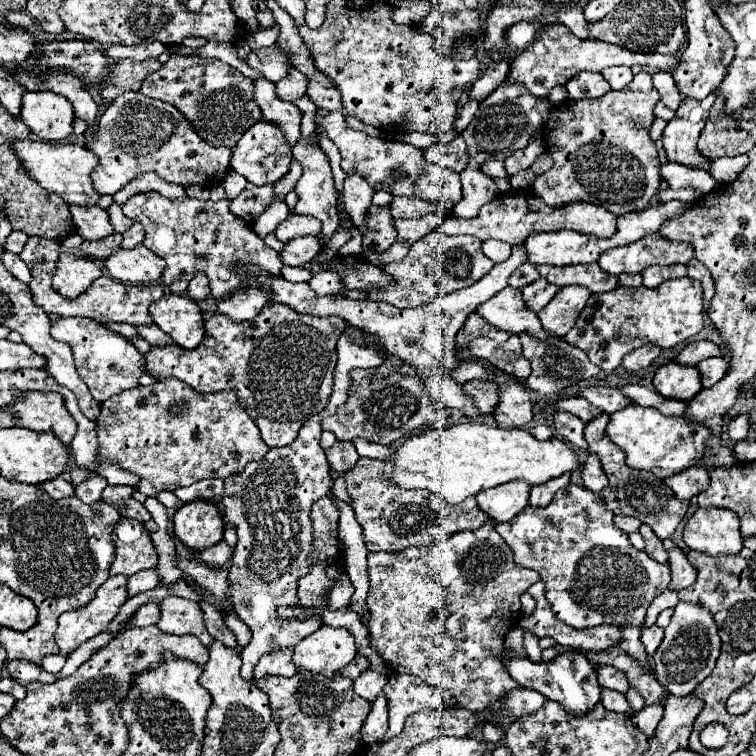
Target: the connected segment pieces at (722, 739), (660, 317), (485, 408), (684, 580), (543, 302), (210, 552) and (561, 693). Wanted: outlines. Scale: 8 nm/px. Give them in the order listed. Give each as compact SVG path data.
M710 723L702 735L700 735L700 741L704 743L704 747L708 749L718 749L723 747L728 740L728 730L720 723Z
M682 277L666 281L656 289L622 287L608 293L592 293L582 309L576 325L564 337L570 345L582 349L594 365L604 371L614 371L622 357L646 343L656 343L662 349L676 347L702 331L702 287L696 279Z
M472 379L464 385L466 395L470 395L474 399L476 409L486 415L492 413L492 409L498 403L498 385L494 381L486 381L486 379Z
M664 539L664 547L668 547L670 555L670 571L672 571L672 581L668 589L680 591L684 587L690 587L696 581L696 569L690 565L688 557L676 547L672 539Z
M536 279L534 283L530 283L528 287L522 289L522 295L526 299L526 305L532 309L532 311L542 311L552 299L554 295L558 293L560 289L552 283L548 283L546 279Z
M220 541L216 543L214 547L208 547L206 551L192 551L192 555L202 561L202 563L208 563L208 565L224 565L230 555L232 555L232 549L228 547L226 541Z
M504 649L502 663L504 663L506 671L510 673L510 677L520 687L534 689L534 691L542 693L546 699L562 703L562 707L572 715L582 715L586 709L592 709L600 701L600 685L596 681L596 669L578 651L562 653L562 655L554 657L550 663L542 663L542 661L534 663L528 657L520 657L520 655L514 655L508 649Z

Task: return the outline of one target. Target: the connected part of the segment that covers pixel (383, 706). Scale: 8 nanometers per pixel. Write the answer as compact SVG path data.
M378 695L376 701L372 703L372 711L368 713L362 725L362 741L376 743L382 739L386 729L388 729L388 703L384 695Z

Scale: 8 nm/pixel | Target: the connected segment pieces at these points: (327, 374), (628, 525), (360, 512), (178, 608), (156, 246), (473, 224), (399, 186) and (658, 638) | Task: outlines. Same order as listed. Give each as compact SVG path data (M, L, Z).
M272 303L262 307L254 321L234 323L226 315L212 315L206 321L204 343L196 349L182 349L178 345L156 345L144 353L146 365L144 371L154 379L176 377L200 393L214 393L222 389L236 389L242 407L250 409L250 355L252 355L252 417L262 433L262 441L272 447L290 445L302 427L302 423L318 415L332 395L334 385L334 369L336 369L336 341L342 335L346 323L338 317L310 317L290 311L290 307L282 307L280 303Z
M614 517L614 523L616 523L616 527L620 527L622 531L626 531L626 533L634 533L634 531L638 531L640 529L640 521L638 519L634 519L634 517Z
M362 457L354 469L344 473L348 493L352 497L352 509L356 521L362 527L364 543L368 551L402 551L412 545L432 545L448 539L450 535L464 529L478 529L486 523L484 511L478 509L476 497L452 505L442 497L428 491L406 491L388 481L392 471L390 461L376 461Z
M166 597L160 603L160 619L156 627L170 635L196 635L206 647L210 641L214 641L204 627L198 603L182 597Z
M138 193L132 195L122 211L128 219L138 221L146 229L144 245L154 251L158 257L166 261L162 281L172 293L186 293L192 275L204 271L210 279L210 289L216 299L222 295L236 291L238 287L246 287L250 277L234 275L230 271L230 263L258 263L262 269L270 271L270 275L280 275L282 261L278 253L270 249L248 225L244 219L238 219L228 209L230 201L198 201L190 197L182 199L166 199L160 193Z
M512 189L508 193L498 193L490 203L486 203L478 217L474 219L454 219L448 215L444 219L444 231L448 235L474 235L480 241L486 239L500 239L510 245L522 245L528 235L532 233L544 233L544 231L562 231L572 229L584 235L596 235L596 237L612 237L616 233L616 215L606 211L600 205L584 203L584 201L572 201L562 207L550 207L540 197L532 195L528 189Z
M332 111L324 117L314 115L314 121L318 127L326 131L326 135L336 143L342 155L342 169L346 175L360 175L364 177L372 187L378 183L384 185L386 191L392 195L414 195L422 197L426 201L448 201L448 203L458 203L462 199L462 187L460 187L460 175L452 169L428 163L424 159L422 149L412 147L408 143L400 141L386 141L386 139L376 139L366 135L364 131L356 131L350 127L344 127L344 115L340 111Z
M654 625L654 627L644 627L642 629L642 643L644 643L648 655L656 653L658 645L662 643L662 639L664 639L664 629L662 627Z

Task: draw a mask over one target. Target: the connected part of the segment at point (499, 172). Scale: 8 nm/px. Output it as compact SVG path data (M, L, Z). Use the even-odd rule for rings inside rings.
M490 159L490 161L480 163L480 171L486 173L486 175L490 175L490 177L506 177L504 163L502 161L496 161L496 159Z

